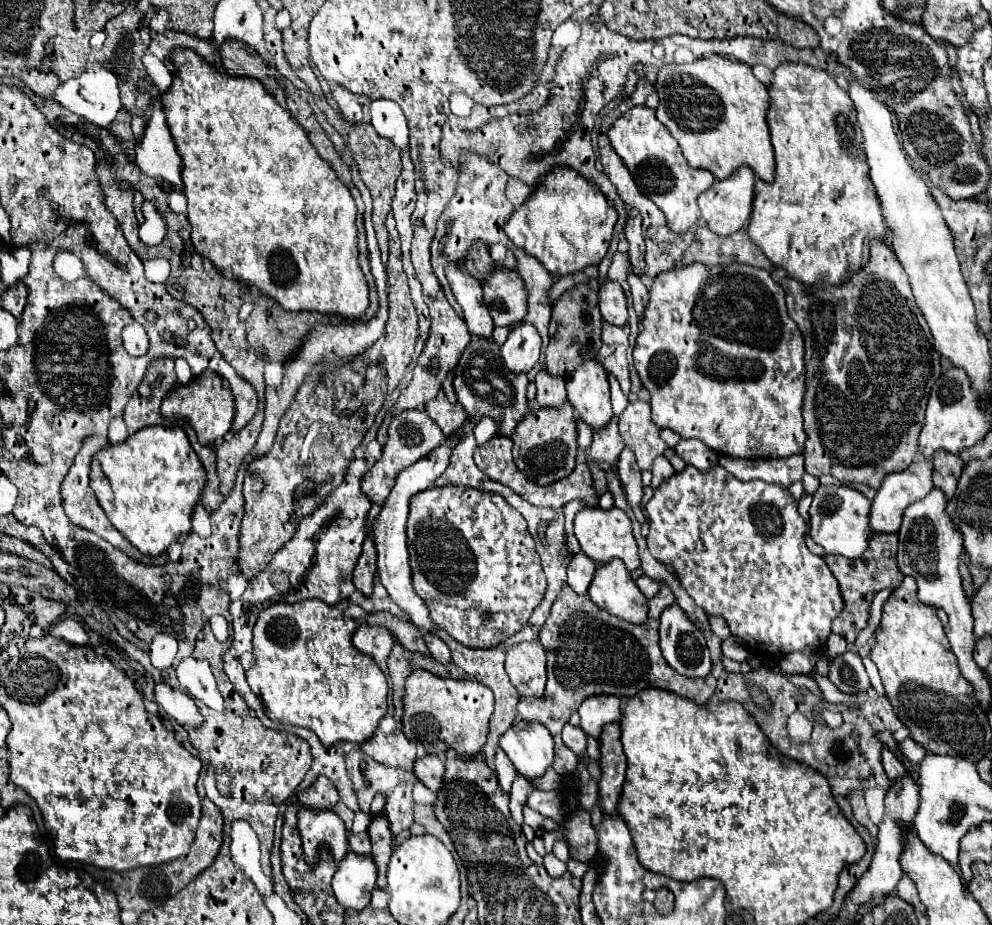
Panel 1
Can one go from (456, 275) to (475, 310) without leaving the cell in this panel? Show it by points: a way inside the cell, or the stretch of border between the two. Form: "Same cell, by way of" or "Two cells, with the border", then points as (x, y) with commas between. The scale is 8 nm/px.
Same cell, by way of (467, 294)

